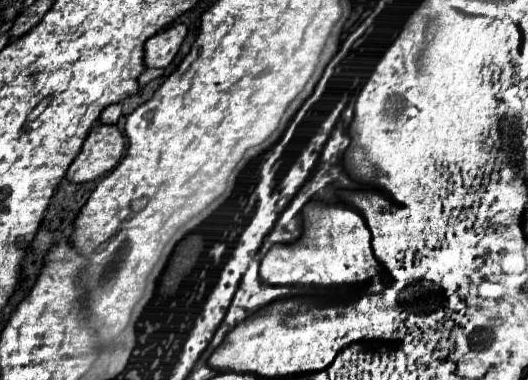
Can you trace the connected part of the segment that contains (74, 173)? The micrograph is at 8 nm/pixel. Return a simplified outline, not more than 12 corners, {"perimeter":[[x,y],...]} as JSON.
{"perimeter":[[97,123],[67,171],[73,183],[109,173],[125,151],[117,125]]}

